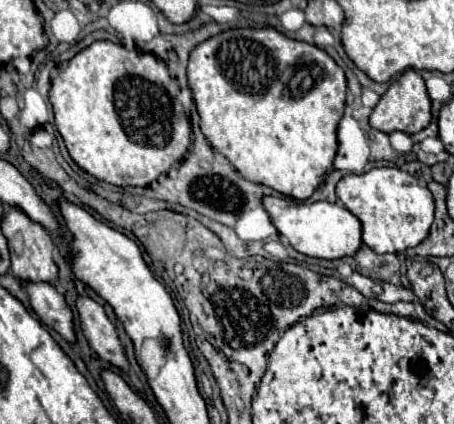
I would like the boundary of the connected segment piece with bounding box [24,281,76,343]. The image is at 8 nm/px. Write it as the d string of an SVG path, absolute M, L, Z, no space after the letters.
M26 281L24 283L30 305L42 323L58 331L66 341L74 343L74 327L72 327L72 311L64 301L64 295L58 289L44 281Z

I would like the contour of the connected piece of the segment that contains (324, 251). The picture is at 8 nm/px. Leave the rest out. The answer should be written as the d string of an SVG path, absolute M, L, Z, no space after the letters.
M264 197L264 207L282 237L302 255L318 259L344 259L352 257L362 245L362 225L356 215L344 209L342 203L328 201L296 201L290 197Z

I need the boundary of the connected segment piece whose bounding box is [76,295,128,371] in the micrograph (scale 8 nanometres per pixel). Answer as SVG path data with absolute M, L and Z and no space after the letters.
M80 295L76 299L76 309L80 317L80 327L84 331L84 337L88 339L90 349L94 349L100 355L100 359L126 371L128 361L124 357L124 349L104 309L86 295Z

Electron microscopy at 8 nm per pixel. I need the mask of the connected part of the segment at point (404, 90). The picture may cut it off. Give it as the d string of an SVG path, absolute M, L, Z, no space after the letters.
M408 69L404 71L398 81L394 81L390 85L390 89L380 97L378 105L374 107L372 115L370 115L370 125L382 133L394 133L394 131L404 131L404 133L418 133L422 129L426 129L430 125L430 119L432 119L432 103L430 103L430 97L428 97L428 91L426 91L426 85L424 85L424 79L414 71L414 69Z

